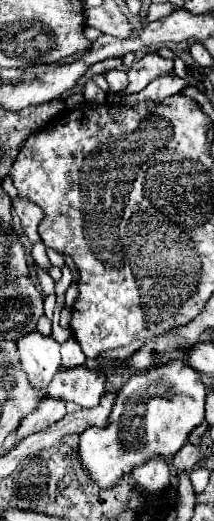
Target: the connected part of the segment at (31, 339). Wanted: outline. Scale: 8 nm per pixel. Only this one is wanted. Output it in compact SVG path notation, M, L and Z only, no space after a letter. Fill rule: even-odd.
M34 330L18 340L18 350L32 388L46 392L50 380L60 368L60 342Z

